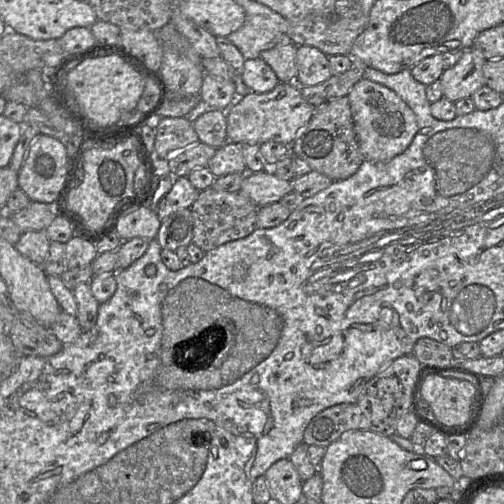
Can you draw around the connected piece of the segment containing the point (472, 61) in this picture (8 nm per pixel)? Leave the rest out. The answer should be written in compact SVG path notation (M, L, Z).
M474 49L462 53L459 61L444 70L440 77L443 95L446 99L457 102L468 98L485 85L483 67L486 59Z

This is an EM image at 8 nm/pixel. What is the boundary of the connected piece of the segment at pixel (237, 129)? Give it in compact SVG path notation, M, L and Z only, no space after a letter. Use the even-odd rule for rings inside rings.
M279 83L265 93L250 92L238 97L226 111L227 141L236 144L262 144L267 141L292 145L310 121L314 109L303 97L296 83Z

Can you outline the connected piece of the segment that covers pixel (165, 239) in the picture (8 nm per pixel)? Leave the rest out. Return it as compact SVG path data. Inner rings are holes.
M190 208L179 209L161 220L161 224L156 236L162 249L168 249L175 252L179 247L187 247L192 243L193 238L193 220Z

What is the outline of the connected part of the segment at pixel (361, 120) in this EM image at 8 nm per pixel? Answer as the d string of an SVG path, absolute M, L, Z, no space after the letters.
M362 78L354 84L347 97L359 150L364 160L389 162L409 147L418 131L416 116L393 90Z

